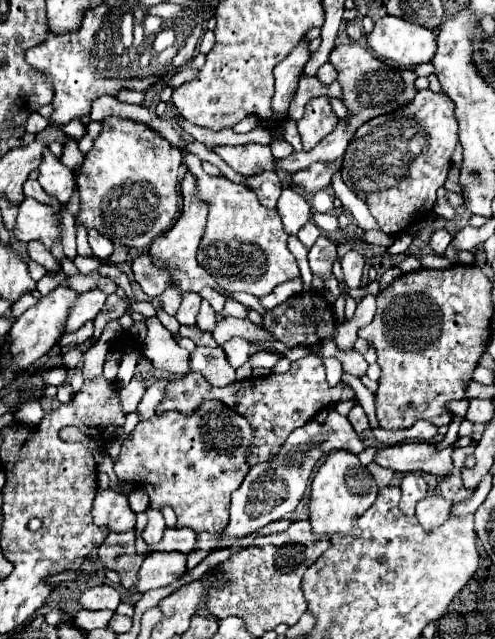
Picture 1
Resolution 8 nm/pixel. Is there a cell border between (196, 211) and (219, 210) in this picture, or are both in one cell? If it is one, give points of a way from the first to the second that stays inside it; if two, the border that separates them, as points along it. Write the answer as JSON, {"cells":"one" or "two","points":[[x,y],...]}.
{"cells":"two","points":[[188,172],[192,172],[197,177],[199,196],[202,201],[208,204],[209,209],[205,233],[197,252],[198,263],[202,266]]}

